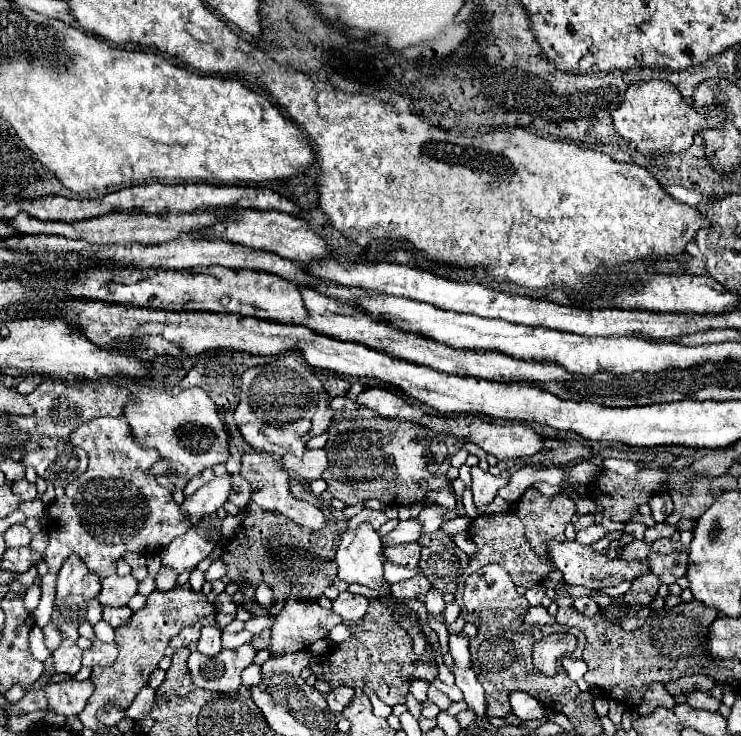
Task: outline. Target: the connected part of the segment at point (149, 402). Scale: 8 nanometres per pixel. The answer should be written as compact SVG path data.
M153 386L147 392L137 392L135 398L125 404L123 416L143 448L155 448L161 458L171 460L169 470L173 474L193 478L205 468L227 460L227 428L217 414L217 406L201 388L171 392Z

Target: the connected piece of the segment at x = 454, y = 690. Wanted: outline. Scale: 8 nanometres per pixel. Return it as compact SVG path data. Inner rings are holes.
M439 679L431 682L433 686L441 690L444 694L447 694L453 702L458 702L464 700L463 692L454 684L451 686L446 685L445 683L439 681Z

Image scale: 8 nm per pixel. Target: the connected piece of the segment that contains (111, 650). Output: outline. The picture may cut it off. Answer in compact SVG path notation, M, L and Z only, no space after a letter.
M93 638L93 646L83 652L83 666L95 668L95 666L109 666L117 658L117 644L105 644Z

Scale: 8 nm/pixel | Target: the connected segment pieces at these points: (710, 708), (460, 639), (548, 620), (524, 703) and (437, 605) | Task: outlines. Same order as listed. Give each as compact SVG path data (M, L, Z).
M699 690L689 692L687 702L697 710L707 710L707 712L719 712L719 706L721 706L721 700L713 698L709 692L699 692Z
M449 632L449 652L457 666L471 666L469 658L469 638L465 638L463 632Z
M543 606L533 608L533 624L555 624L555 616L551 616Z
M512 692L509 695L509 703L512 713L521 720L537 720L537 718L545 718L547 714L545 706L525 692Z
M431 588L431 590L427 592L427 602L425 602L425 608L427 608L427 612L429 612L429 614L433 614L433 616L435 616L435 620L437 620L437 622L443 622L445 600L443 600L443 596L441 596L435 588Z

